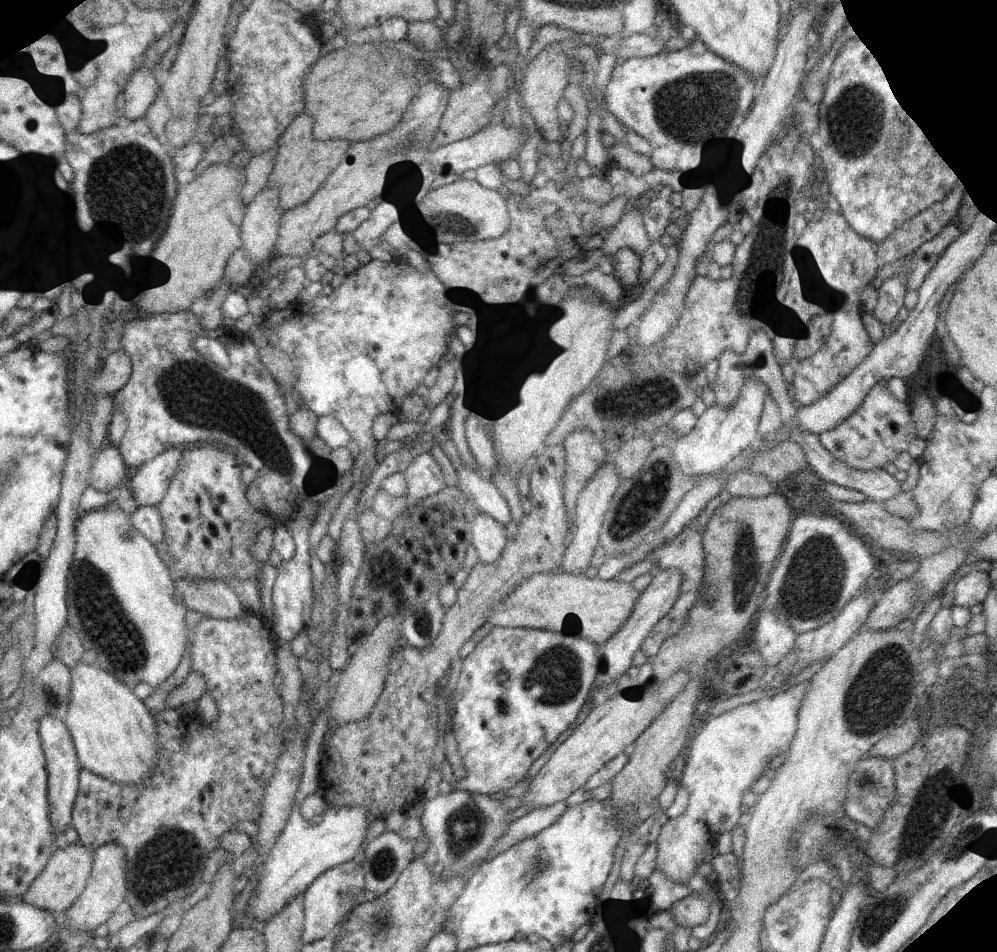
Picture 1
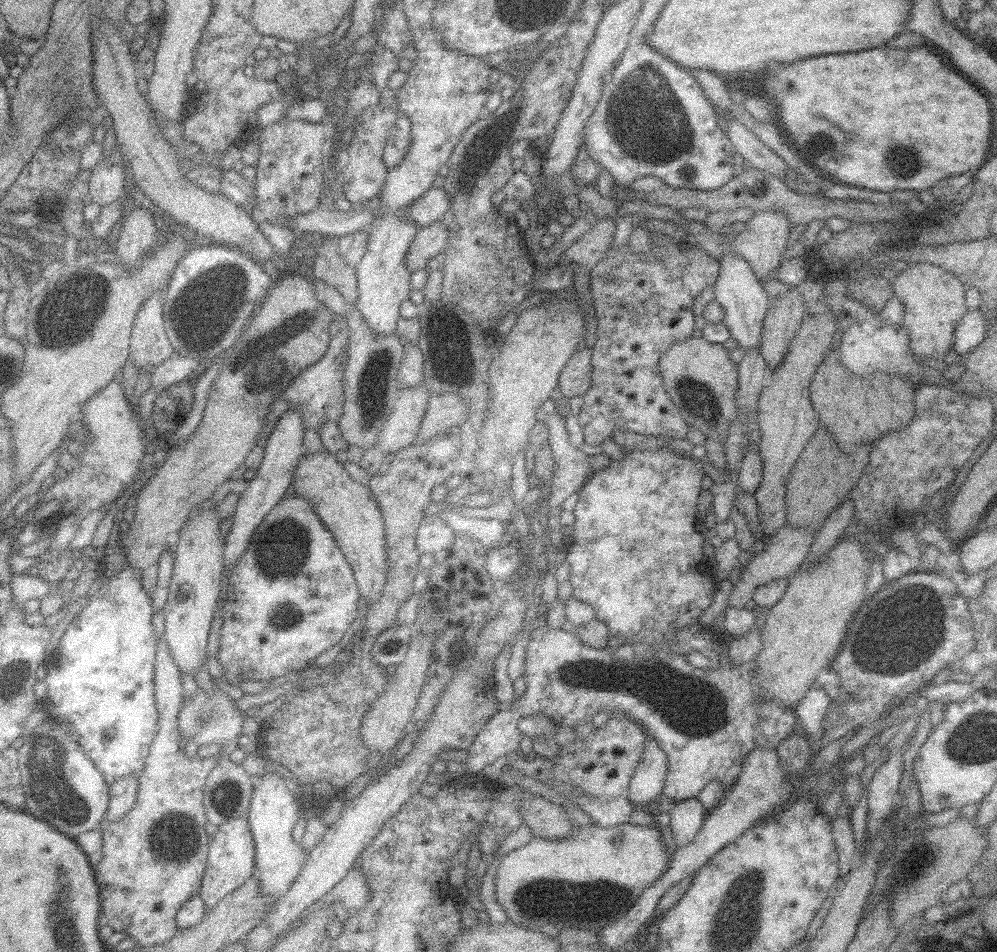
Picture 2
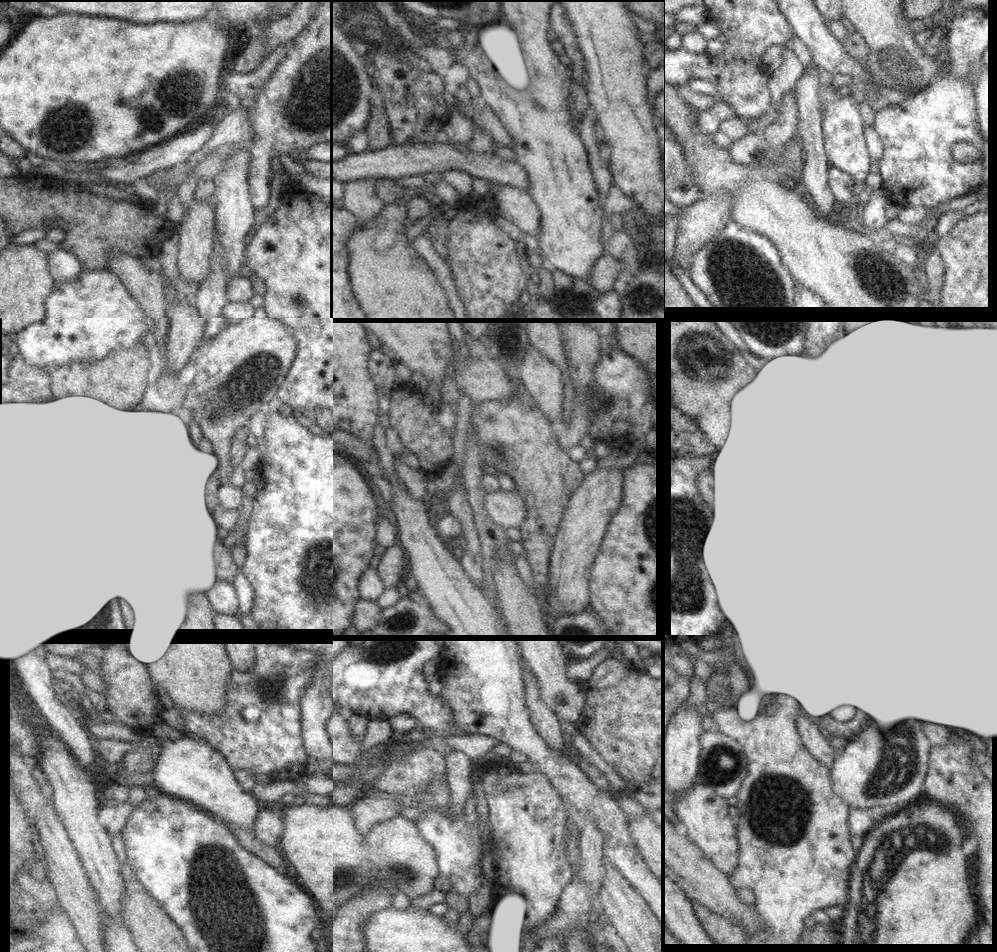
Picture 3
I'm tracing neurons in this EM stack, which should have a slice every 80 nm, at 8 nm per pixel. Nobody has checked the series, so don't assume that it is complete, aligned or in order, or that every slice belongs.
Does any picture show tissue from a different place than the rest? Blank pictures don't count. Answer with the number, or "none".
none

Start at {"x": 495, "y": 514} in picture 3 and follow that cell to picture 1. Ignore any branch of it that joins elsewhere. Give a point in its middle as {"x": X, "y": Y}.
{"x": 488, "y": 538}

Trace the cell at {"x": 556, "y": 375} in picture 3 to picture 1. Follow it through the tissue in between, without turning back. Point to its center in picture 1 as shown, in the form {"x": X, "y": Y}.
{"x": 594, "y": 500}

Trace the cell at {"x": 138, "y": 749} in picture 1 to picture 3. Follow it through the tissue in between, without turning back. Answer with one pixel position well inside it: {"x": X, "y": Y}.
{"x": 413, "y": 937}

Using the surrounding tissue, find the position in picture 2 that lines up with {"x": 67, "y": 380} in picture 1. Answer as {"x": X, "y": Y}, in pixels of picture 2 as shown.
{"x": 778, "y": 802}

